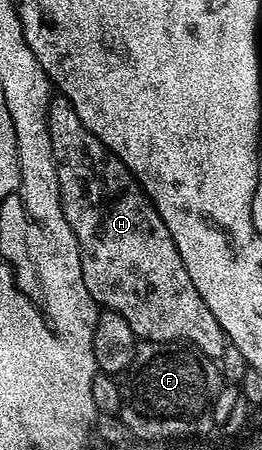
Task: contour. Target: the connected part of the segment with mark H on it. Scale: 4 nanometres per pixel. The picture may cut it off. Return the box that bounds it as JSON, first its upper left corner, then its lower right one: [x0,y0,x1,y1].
[45,94,225,357]

